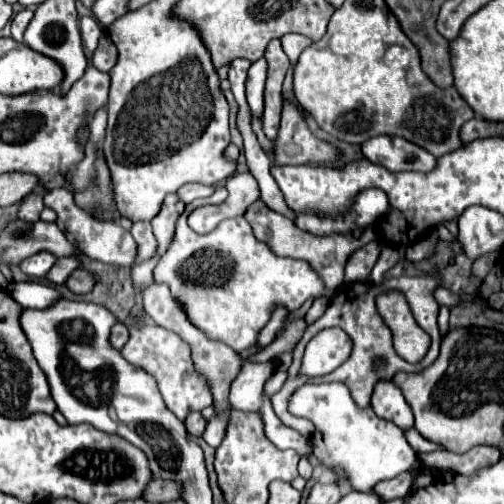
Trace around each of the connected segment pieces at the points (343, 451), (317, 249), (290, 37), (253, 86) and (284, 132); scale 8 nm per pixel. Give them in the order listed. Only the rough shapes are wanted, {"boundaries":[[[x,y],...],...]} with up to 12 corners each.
{"boundaries":[[[343,383],[287,405],[315,423],[313,455],[355,491],[411,469],[403,431]],[[257,201],[245,211],[259,241],[279,257],[301,259],[325,289],[343,281],[347,257],[375,241],[315,237]],[[301,33],[281,37],[285,53],[295,65],[299,53],[313,41]],[[265,59],[251,63],[247,103],[257,117],[263,113]],[[285,103],[273,165],[329,163],[333,145],[313,137]]]}

